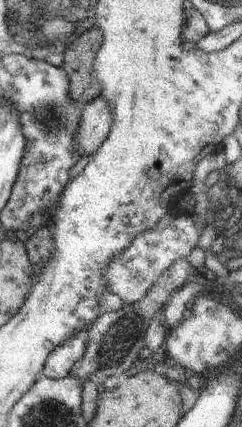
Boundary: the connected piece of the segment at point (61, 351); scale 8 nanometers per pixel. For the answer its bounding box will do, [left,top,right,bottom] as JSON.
[41,331,88,380]

